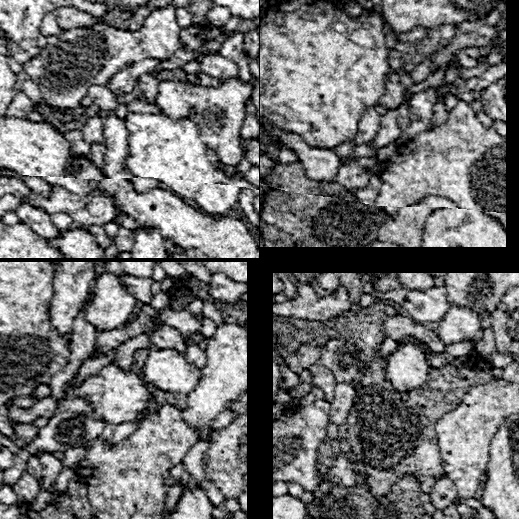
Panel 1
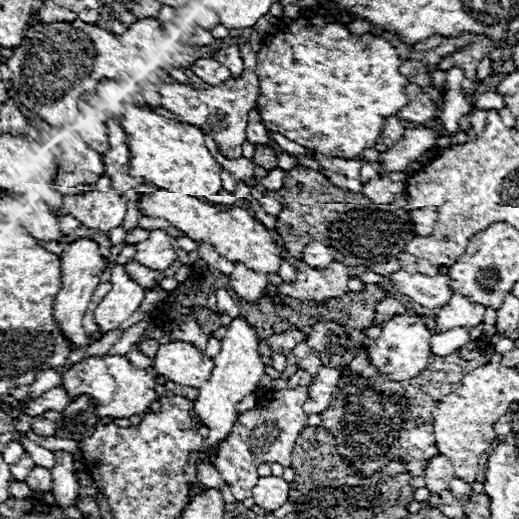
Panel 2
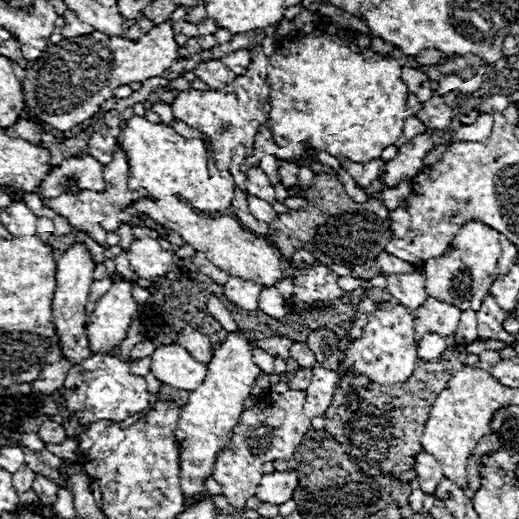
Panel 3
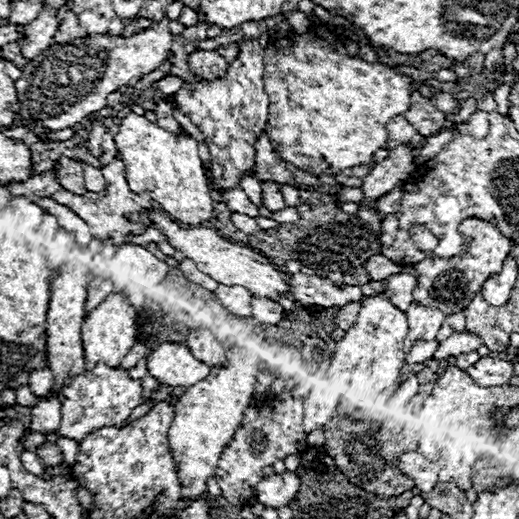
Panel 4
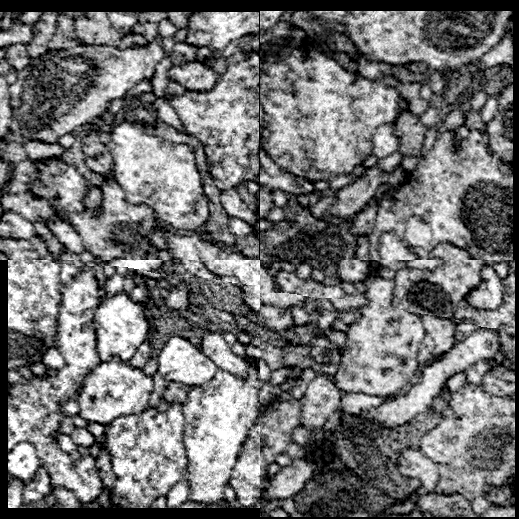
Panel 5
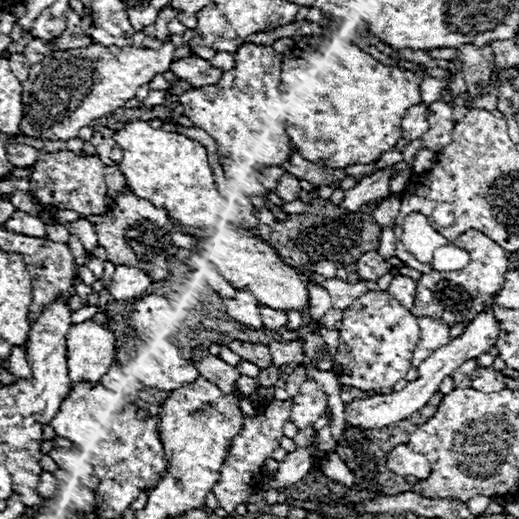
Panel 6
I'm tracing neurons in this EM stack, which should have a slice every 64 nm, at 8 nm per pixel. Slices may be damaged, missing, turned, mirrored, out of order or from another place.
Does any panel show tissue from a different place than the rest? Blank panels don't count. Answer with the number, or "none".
none

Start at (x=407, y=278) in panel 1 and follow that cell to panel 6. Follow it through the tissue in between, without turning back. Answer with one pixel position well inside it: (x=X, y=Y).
(x=371, y=267)

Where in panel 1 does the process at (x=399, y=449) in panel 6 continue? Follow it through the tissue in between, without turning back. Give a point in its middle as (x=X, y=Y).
(x=444, y=494)

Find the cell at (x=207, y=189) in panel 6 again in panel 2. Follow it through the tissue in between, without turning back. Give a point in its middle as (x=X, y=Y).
(x=174, y=156)

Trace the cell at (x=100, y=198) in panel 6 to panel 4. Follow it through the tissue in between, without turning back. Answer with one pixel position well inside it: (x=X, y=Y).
(x=71, y=171)

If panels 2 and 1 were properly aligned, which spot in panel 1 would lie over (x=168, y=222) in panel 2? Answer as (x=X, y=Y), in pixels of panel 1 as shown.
(x=160, y=229)

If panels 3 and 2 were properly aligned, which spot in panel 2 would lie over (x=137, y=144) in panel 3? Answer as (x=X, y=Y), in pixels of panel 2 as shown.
(x=135, y=135)

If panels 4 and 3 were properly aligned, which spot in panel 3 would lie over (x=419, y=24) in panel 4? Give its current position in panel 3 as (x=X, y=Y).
(x=422, y=28)

